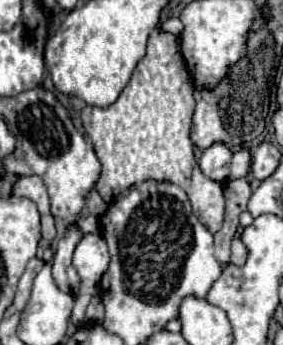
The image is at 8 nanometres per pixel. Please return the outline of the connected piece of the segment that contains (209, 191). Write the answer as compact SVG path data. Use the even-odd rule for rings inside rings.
M157 30L149 36L147 54L135 66L121 96L107 108L83 106L81 120L103 166L97 190L107 202L143 180L169 180L187 192L193 214L215 234L223 222L225 200L221 184L203 176L193 154L189 140L195 108L193 90L195 84L183 64L179 38Z

